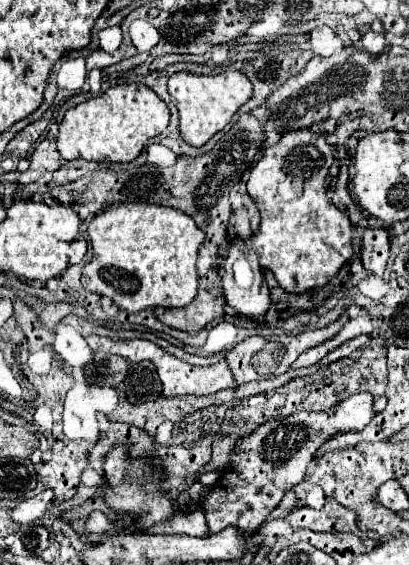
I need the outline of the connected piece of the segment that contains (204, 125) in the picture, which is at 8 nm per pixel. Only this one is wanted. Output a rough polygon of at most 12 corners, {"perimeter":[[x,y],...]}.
{"perimeter":[[176,72],[180,134],[204,146],[252,98],[242,72]]}

